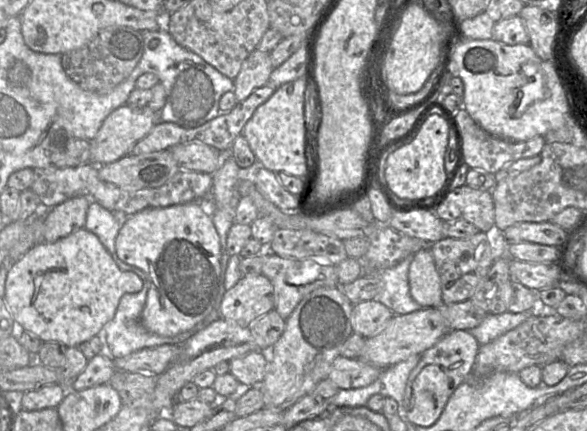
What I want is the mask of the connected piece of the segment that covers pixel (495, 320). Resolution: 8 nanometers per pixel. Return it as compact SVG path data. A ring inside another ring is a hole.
M537 293L537 304L533 309L519 313L507 311L488 314L478 326L467 331L476 338L479 345L484 345L514 329L532 315L549 315L551 309L539 300Z

